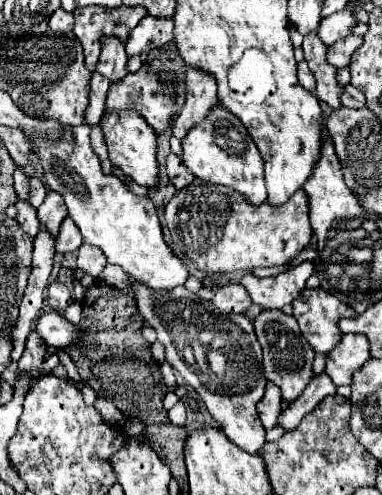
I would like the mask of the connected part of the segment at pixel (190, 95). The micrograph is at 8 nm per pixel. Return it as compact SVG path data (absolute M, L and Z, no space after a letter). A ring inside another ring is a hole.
M185 65L185 85L185 105L173 127L173 135L177 139L181 139L189 127L199 123L199 119L203 119L203 115L207 115L207 111L211 111L211 107L219 101L215 77L199 67Z

